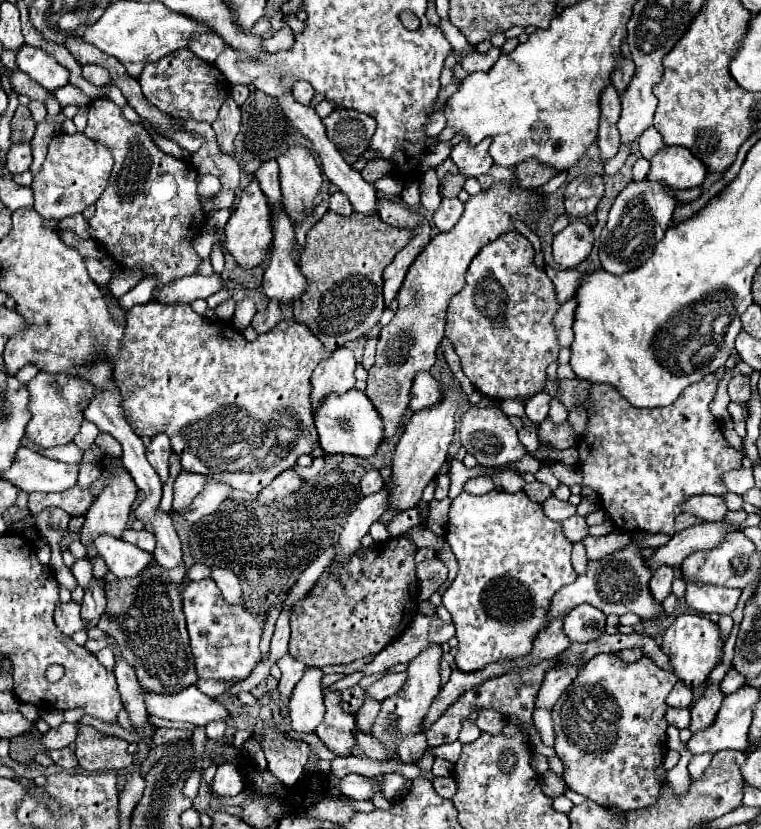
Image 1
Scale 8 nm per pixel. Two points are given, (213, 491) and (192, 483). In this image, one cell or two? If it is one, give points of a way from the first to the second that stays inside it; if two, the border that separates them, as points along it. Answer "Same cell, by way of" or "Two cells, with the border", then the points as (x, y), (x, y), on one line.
Two cells, with the border (182, 516), (184, 512), (190, 511), (191, 503), (194, 501), (194, 498), (196, 498), (196, 496), (203, 490), (203, 487), (206, 483), (206, 477)

